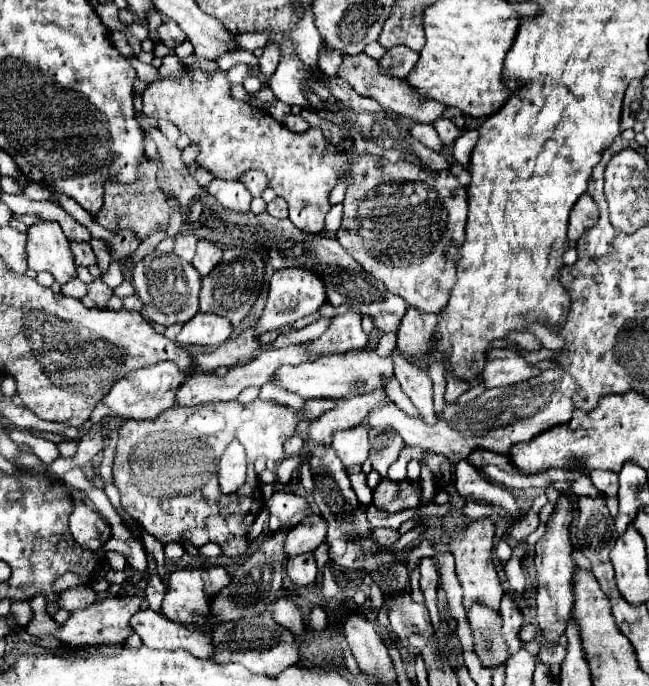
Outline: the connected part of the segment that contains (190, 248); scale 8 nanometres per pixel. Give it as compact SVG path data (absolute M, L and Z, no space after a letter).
M177 235L175 239L175 255L183 257L185 261L191 261L195 257L195 245L197 245L197 237L193 235Z

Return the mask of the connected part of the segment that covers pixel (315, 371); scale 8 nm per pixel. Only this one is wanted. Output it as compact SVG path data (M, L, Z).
M373 349L349 351L343 355L323 355L317 361L301 363L301 365L283 365L275 379L279 385L291 393L297 393L303 399L313 397L329 397L333 401L343 401L361 393L371 393L377 387L385 387L387 379L393 379L393 355L379 357Z

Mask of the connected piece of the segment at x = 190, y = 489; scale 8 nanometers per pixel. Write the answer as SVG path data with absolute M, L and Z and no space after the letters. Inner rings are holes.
M237 401L227 403L205 403L199 407L171 407L157 419L147 421L123 421L119 427L119 441L115 449L113 479L121 493L121 505L125 511L155 539L161 543L181 543L191 541L195 547L201 547L209 541L217 543L227 557L241 557L247 553L249 541L247 533L255 523L263 497L259 489L257 473L253 471L253 461L249 461L247 481L235 493L223 495L217 483L217 463L221 453L233 439L239 439L247 449L247 455L269 455L269 459L283 459L283 443L295 435L295 425L299 419L289 407L281 407L275 401L253 401L241 405Z

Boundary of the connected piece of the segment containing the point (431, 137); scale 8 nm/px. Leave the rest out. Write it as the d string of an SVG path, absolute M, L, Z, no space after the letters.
M413 123L409 127L409 135L413 135L417 141L421 141L425 147L433 149L433 151L441 151L443 145L433 129L433 125L421 125L421 123Z

